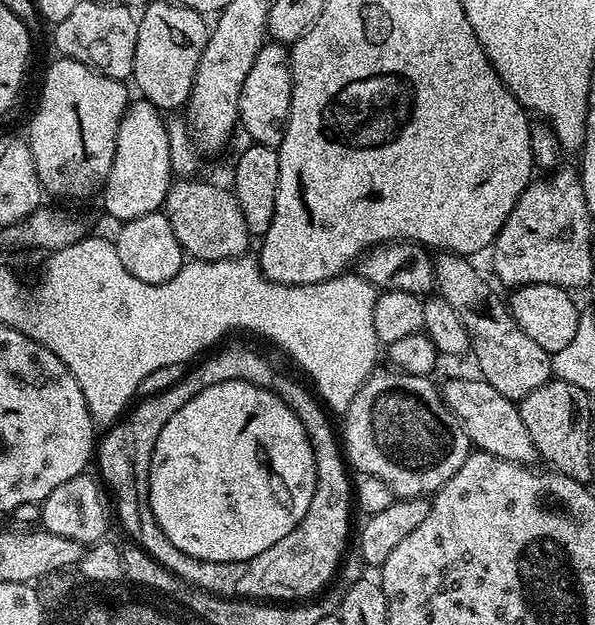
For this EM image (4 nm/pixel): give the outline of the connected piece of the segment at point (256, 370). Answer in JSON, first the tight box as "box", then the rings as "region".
{"box":[130,346,322,448],"region":[[[228,346],[225,350],[219,350],[212,352],[217,352],[217,354],[209,353],[207,355],[209,358],[205,362],[197,361],[195,363],[197,366],[181,382],[176,382],[173,386],[166,387],[161,394],[152,394],[149,398],[144,399],[141,397],[131,407],[132,430],[130,429],[130,436],[137,444],[148,448],[155,446],[162,428],[166,428],[170,416],[174,416],[174,412],[178,412],[178,408],[182,408],[182,404],[194,400],[194,396],[198,396],[198,392],[202,392],[214,384],[222,384],[226,380],[242,380],[267,390],[273,390],[290,407],[295,407],[297,405],[296,397],[300,397],[304,402],[309,401],[308,406],[310,409],[316,410],[319,407],[321,408],[322,402],[320,398],[314,396],[313,391],[307,385],[304,387],[302,383],[295,382],[294,379],[287,378],[284,374],[279,374],[258,351],[251,350],[248,346]]]}

